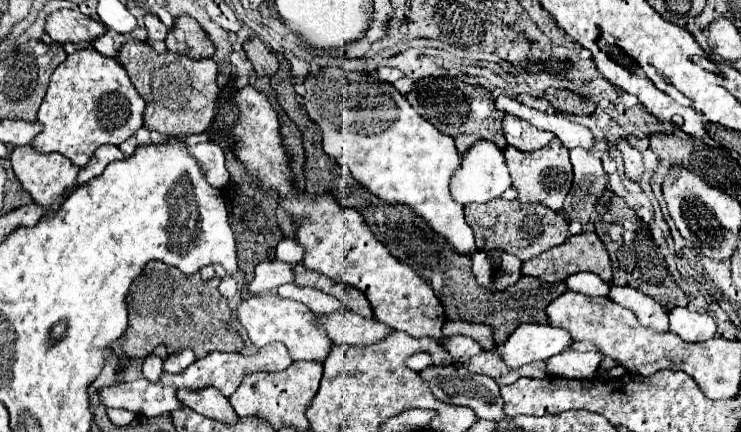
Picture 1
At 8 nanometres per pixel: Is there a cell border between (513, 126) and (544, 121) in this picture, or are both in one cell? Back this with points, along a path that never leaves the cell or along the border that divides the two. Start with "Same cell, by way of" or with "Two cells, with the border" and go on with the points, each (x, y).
Two cells, with the border (505, 113), (519, 116), (522, 120), (530, 122), (532, 126), (540, 130), (549, 131), (555, 137)

